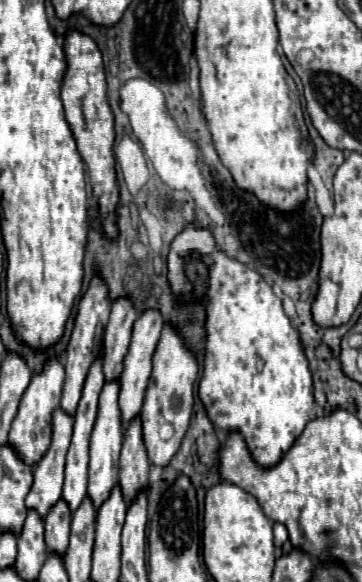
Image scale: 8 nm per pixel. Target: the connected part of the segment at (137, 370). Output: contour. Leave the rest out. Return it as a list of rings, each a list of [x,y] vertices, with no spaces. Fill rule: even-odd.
[[[146,311],[138,317],[134,329],[132,329],[132,345],[128,351],[128,361],[124,361],[124,377],[120,377],[120,395],[118,395],[118,405],[120,405],[120,413],[122,413],[122,427],[126,429],[130,425],[130,421],[134,421],[140,411],[142,411],[142,403],[144,403],[144,395],[146,395],[146,387],[150,381],[150,373],[152,373],[152,355],[156,351],[158,339],[160,339],[160,331],[164,327],[162,315],[158,311]]]

